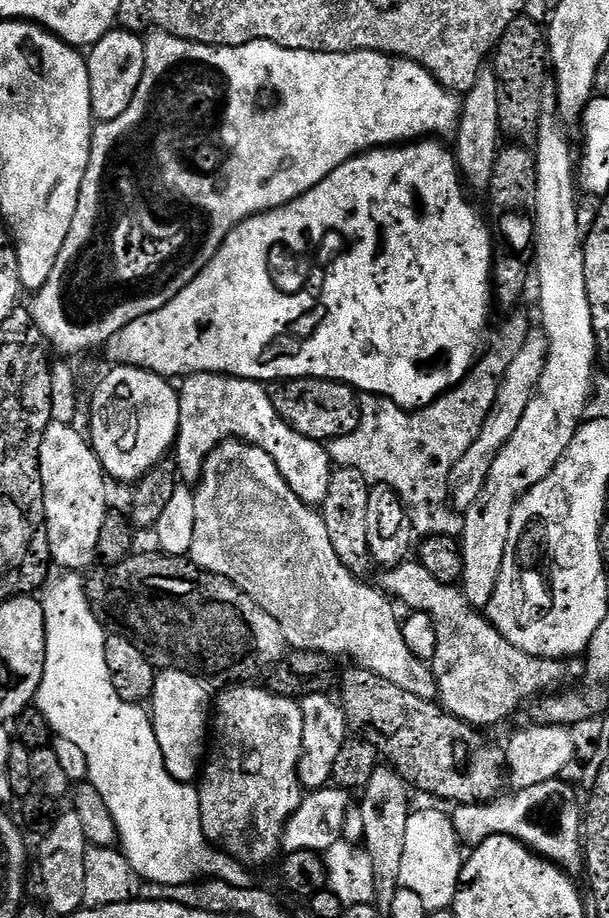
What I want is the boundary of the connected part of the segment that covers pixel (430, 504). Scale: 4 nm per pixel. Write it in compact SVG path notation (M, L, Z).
M483 362L477 363L457 388L452 388L439 396L434 403L425 408L409 410L400 408L385 396L365 395L360 402L360 421L354 434L346 434L337 440L327 441L328 456L336 468L353 468L368 479L369 485L383 486L402 498L412 514L412 531L417 537L454 536L464 531L464 518L450 503L452 471L457 462L474 446L482 434L488 415L496 404L500 389L500 376L494 374Z

